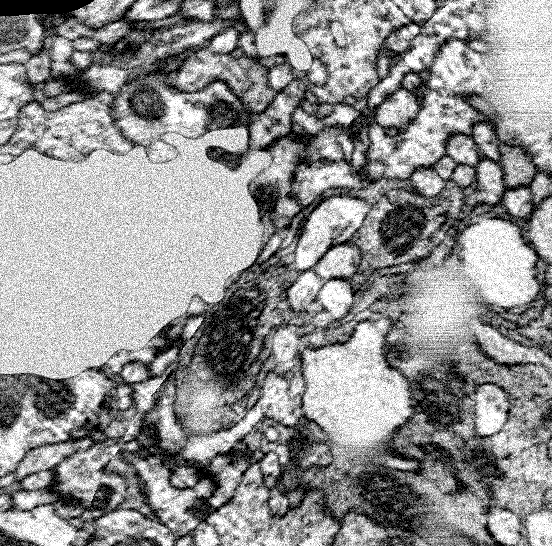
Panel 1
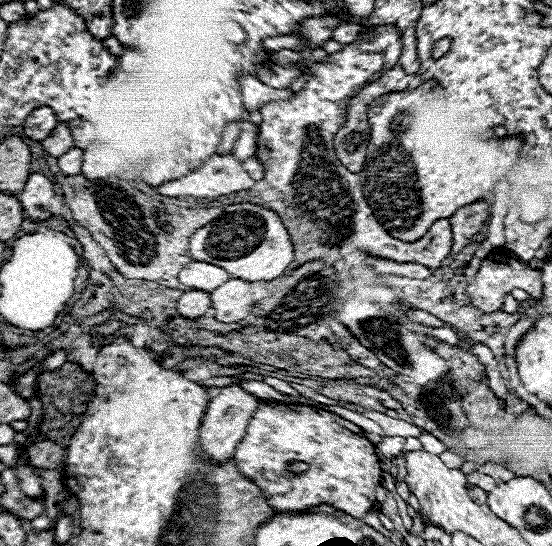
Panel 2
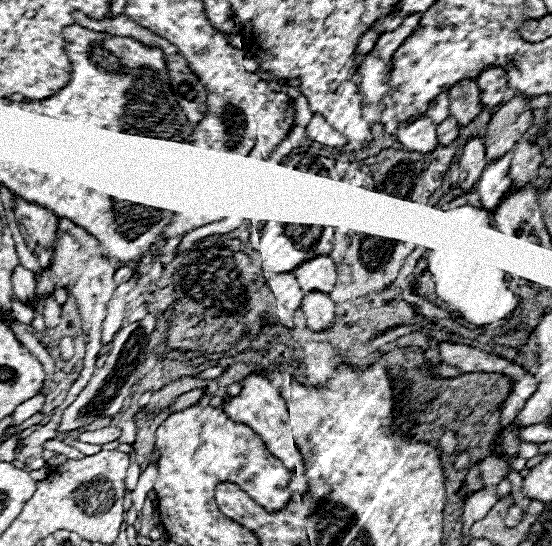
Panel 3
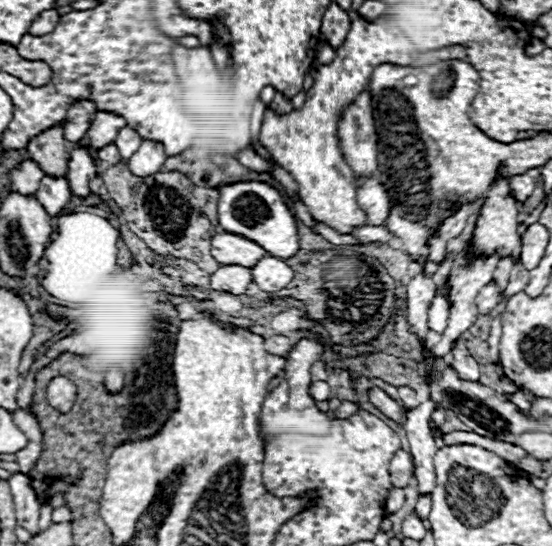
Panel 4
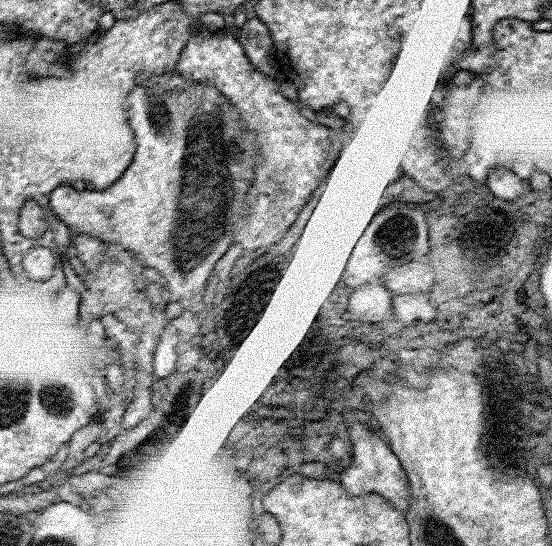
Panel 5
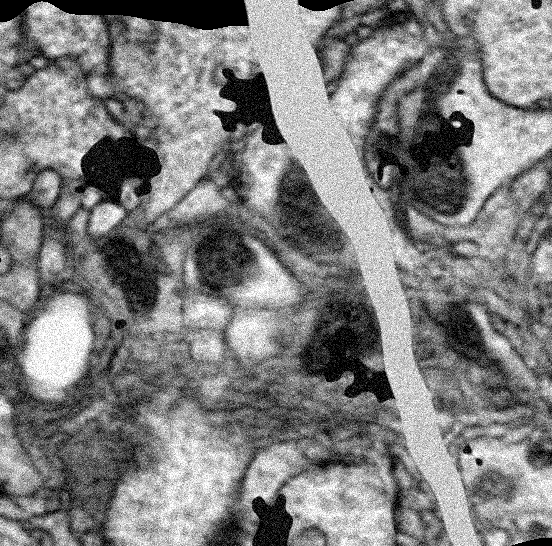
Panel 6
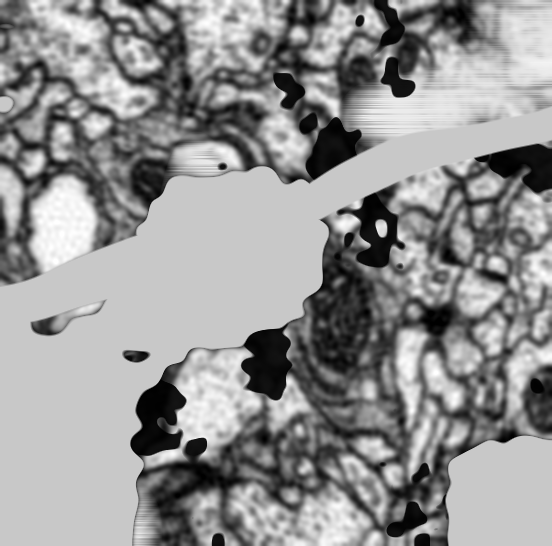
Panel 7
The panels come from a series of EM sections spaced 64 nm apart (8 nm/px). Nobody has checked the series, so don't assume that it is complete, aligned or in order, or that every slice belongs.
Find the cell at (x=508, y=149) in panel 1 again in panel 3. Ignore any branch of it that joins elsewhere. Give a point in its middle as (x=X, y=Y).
(x=506, y=127)

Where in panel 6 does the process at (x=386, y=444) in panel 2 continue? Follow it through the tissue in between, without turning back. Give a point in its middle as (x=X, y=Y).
(x=457, y=430)

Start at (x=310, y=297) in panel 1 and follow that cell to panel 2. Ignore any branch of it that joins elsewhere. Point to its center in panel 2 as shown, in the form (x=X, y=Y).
(x=232, y=306)

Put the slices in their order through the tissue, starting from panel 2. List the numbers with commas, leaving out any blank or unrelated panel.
2, 6, 3, 5, 4, 7, 1

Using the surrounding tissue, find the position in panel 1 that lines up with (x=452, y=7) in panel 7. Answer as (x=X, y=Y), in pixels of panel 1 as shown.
(x=77, y=67)

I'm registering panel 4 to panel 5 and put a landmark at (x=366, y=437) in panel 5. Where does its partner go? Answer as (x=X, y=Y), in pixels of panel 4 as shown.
(x=292, y=382)

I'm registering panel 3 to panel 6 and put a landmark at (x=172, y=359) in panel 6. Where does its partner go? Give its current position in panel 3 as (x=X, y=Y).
(x=351, y=332)

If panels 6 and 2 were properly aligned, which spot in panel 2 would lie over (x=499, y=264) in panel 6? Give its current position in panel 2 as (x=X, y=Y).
(x=438, y=285)

